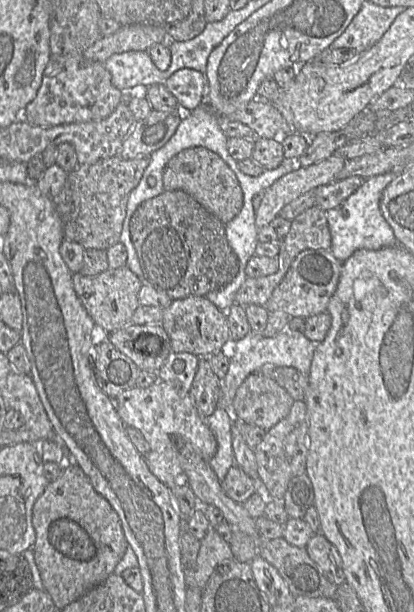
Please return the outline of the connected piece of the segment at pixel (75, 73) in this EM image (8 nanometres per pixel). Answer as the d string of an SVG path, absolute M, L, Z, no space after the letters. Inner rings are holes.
M51 53L44 70L42 84L36 97L25 107L25 121L36 126L57 126L84 123L107 118L124 100L124 92L117 89L103 63L86 60L82 56L59 56Z

